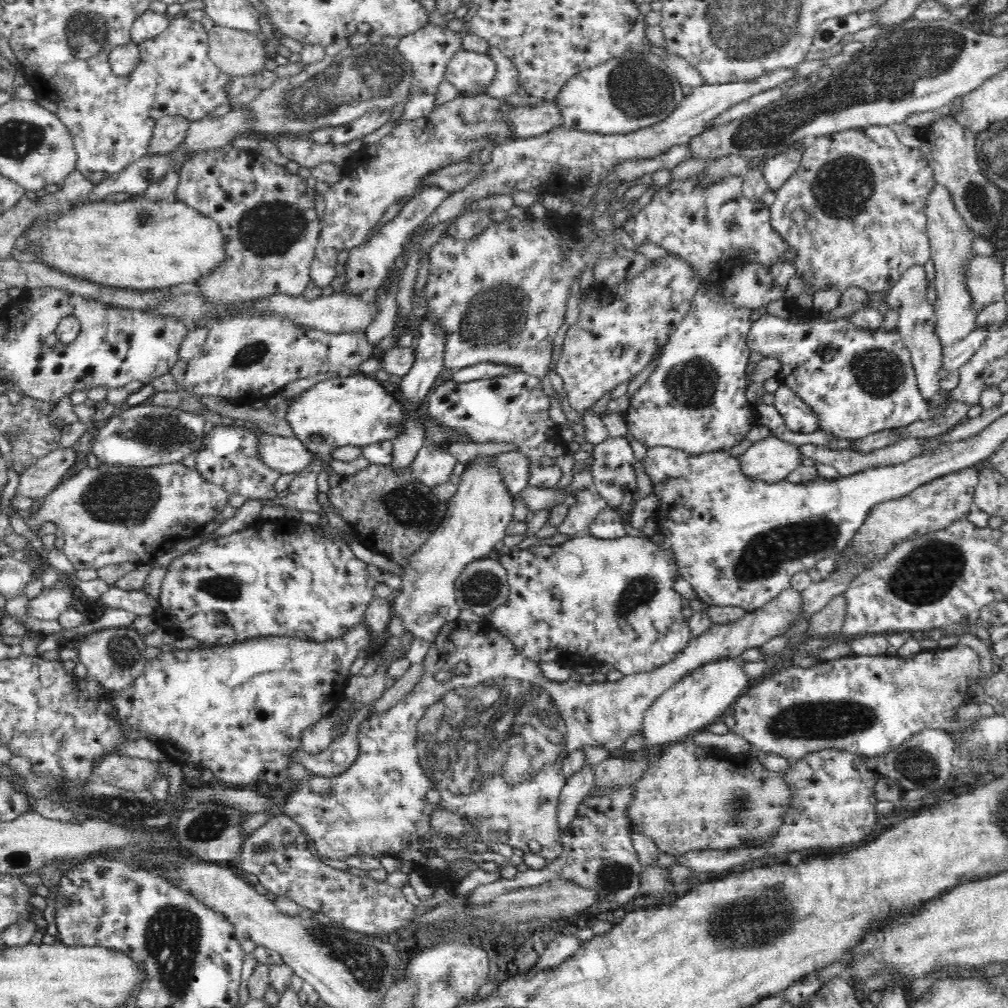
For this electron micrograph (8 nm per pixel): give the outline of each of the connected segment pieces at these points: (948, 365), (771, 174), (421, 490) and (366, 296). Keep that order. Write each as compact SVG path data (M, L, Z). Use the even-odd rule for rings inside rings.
M991 325L982 326L980 328L974 328L970 331L966 338L954 342L952 346L946 346L942 348L942 364L940 364L940 370L938 370L938 379L944 379L950 372L958 370L960 366L964 366L970 356L978 350L979 346L982 346L985 334Z
M787 148L779 155L774 155L763 162L763 173L768 183L768 188L778 190L786 179L796 174L802 160L800 148Z
M370 463L354 476L342 477L339 485L331 488L327 495L330 504L351 525L357 540L378 554L387 558L392 557L398 564L405 563L405 558L423 545L428 535L431 535L431 530L438 526L447 509L446 504L438 502L438 499L430 494L430 487L412 477L409 468L404 471L402 475L396 475L389 464Z
M434 185L426 186L414 198L408 200L406 204L392 217L386 221L366 242L352 247L342 257L346 264L346 282L342 287L341 294L354 294L362 300L372 300L375 290L382 286L382 282L388 276L388 270L392 264L403 253L405 244L412 232L432 214L432 211L449 195L449 192Z

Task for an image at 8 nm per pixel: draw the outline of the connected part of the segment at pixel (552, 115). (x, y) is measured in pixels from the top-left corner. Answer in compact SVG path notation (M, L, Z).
M548 102L539 106L522 105L512 108L512 114L506 121L514 125L517 139L543 135L556 126L563 125L563 116L558 103Z

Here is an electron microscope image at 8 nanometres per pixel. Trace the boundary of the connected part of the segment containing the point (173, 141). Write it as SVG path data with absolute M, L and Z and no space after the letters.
M166 116L156 122L147 156L166 156L178 149L184 140L189 122L185 118Z

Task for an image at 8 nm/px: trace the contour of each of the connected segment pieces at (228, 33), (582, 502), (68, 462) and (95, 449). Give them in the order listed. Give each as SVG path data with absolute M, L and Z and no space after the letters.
M215 24L208 30L208 36L209 57L224 74L250 76L268 62L265 45L249 32Z
M583 490L575 497L574 505L569 507L567 516L560 522L557 532L568 538L586 534L589 524L601 510L608 507L608 501L597 492Z
M62 446L51 450L25 468L20 475L16 497L30 497L41 502L67 478L66 472L78 462L82 460L74 448Z
M141 403L128 410L117 411L112 418L104 421L95 429L91 452L98 458L99 464L147 467L182 461L187 454L195 454L203 447L205 422L202 417L167 407Z

